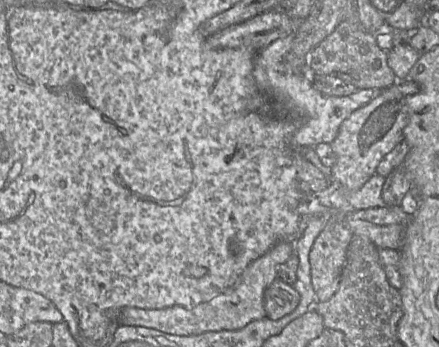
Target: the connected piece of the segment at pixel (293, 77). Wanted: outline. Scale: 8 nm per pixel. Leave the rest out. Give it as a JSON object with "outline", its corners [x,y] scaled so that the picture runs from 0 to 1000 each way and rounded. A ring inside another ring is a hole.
{"outline":[[[670,101],[636,110],[604,138],[583,150],[576,193],[576,219],[588,251],[610,274],[640,285],[654,317],[674,337],[674,378],[670,415],[686,432],[686,447],[731,490],[745,510],[754,510],[754,487],[733,476],[715,421],[752,415],[770,386],[777,357],[804,320],[834,303],[863,259],[818,256],[793,277],[743,277],[727,265],[711,242],[704,210],[674,213],[656,207],[647,164],[661,141]]]}

